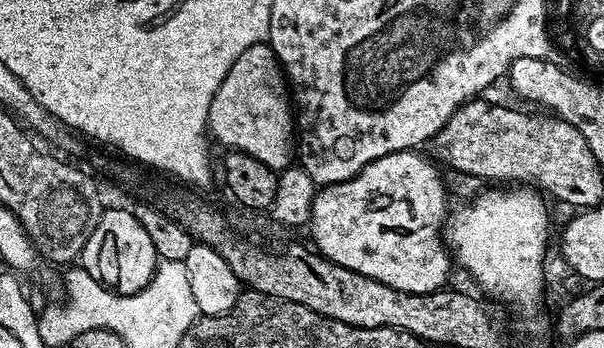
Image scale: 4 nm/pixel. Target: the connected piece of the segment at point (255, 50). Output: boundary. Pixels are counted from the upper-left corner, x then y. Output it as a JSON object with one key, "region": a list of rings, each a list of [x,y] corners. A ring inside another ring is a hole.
{"region":[[[266,41],[253,44],[245,48],[245,52],[241,52],[241,56],[227,73],[221,88],[215,93],[215,99],[209,108],[207,125],[210,137],[227,146],[223,148],[228,151],[253,156],[258,162],[276,172],[282,172],[292,165],[293,155],[297,150],[297,138],[293,133],[293,102],[289,97],[289,83],[285,71],[279,65],[279,57]]]}

